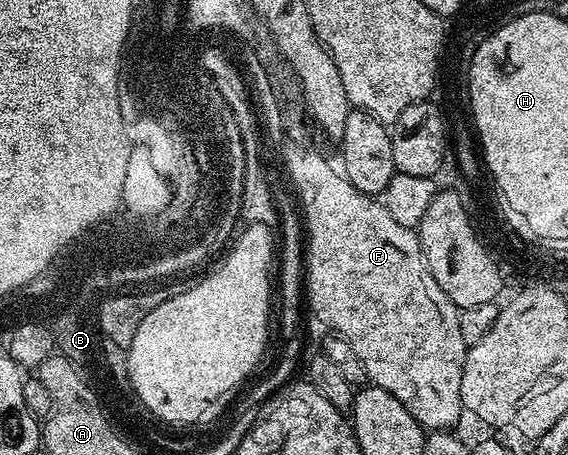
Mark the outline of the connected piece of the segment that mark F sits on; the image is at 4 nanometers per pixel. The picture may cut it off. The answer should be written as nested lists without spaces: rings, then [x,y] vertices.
[[[299,145],[289,146],[287,149],[287,169],[291,172],[292,183],[299,188],[299,197],[303,200],[304,207],[307,208],[307,219],[305,215],[305,279],[307,275],[305,297],[306,300],[307,297],[311,300],[311,309],[315,312],[316,319],[321,324],[328,325],[331,328],[328,330],[332,334],[346,339],[349,347],[353,347],[357,359],[361,359],[370,384],[379,385],[382,389],[394,395],[407,408],[409,415],[413,415],[413,419],[419,421],[424,430],[447,431],[455,427],[451,425],[457,424],[459,416],[464,416],[465,413],[463,400],[461,399],[461,375],[463,374],[463,364],[467,358],[469,347],[461,339],[461,329],[459,327],[460,310],[451,302],[449,295],[445,295],[445,291],[441,291],[437,279],[433,279],[423,254],[423,248],[419,242],[418,232],[415,229],[401,227],[401,223],[397,223],[397,219],[393,219],[393,215],[389,215],[389,211],[383,206],[382,200],[357,191],[357,187],[353,187],[353,183],[348,181],[342,172],[336,171],[334,173],[323,162],[322,155],[315,149],[302,149]]]

